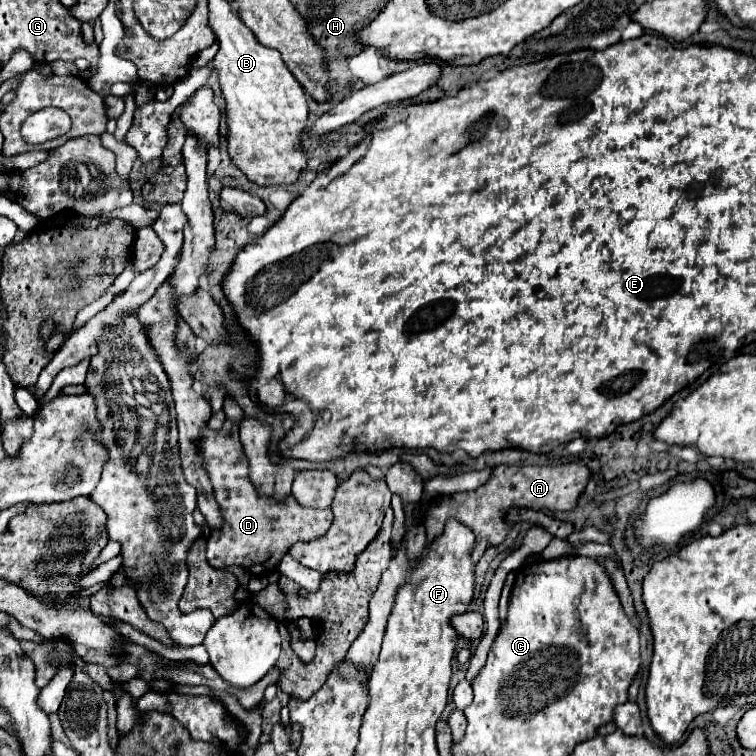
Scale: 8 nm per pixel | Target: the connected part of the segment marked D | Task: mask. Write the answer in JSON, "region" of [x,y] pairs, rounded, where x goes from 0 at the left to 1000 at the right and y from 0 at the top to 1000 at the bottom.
{"region":[[[298,554],[290,570],[266,565],[263,594],[269,602],[269,620],[282,642],[284,663],[295,681],[295,697],[279,702],[274,716],[274,742],[284,753],[319,750],[332,761],[358,761],[366,755],[369,742],[390,716],[411,716],[433,705],[440,689],[435,673],[401,671],[388,655],[364,660],[345,655],[329,634],[329,610],[316,583],[316,565],[311,557]]]}

